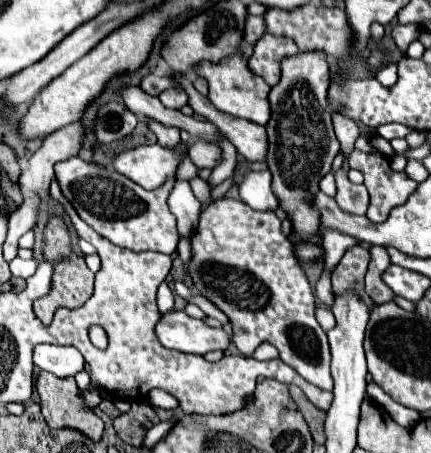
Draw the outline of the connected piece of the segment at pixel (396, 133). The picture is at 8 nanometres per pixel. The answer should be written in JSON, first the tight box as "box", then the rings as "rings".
{"box":[377,123,411,140],"rings":[[[398,123],[383,124],[383,126],[379,126],[379,128],[377,128],[377,134],[379,134],[381,138],[385,138],[385,140],[405,138],[409,132],[411,132],[411,128],[407,128],[407,126],[403,126],[403,124]]]}

